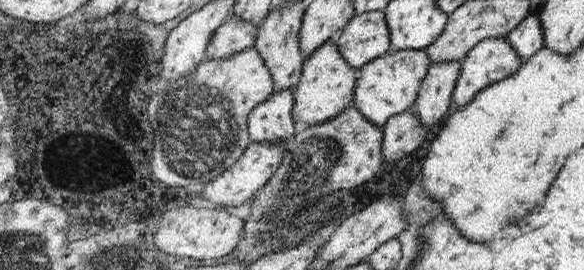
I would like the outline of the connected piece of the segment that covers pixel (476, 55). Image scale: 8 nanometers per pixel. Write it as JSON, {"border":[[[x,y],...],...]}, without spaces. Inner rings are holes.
{"border":[[[504,37],[482,40],[467,53],[462,62],[463,67],[460,69],[459,82],[455,85],[455,93],[452,96],[458,107],[470,104],[480,91],[490,87],[496,81],[512,77],[522,67],[524,59],[516,53],[511,42]]]}

